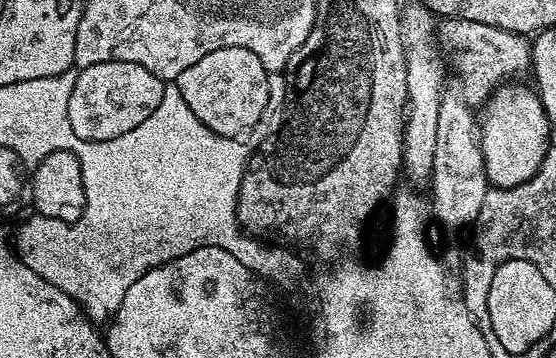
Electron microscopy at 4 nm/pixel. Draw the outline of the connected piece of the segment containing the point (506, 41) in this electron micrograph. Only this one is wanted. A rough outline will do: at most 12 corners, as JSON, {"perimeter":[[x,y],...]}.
{"perimeter":[[445,19],[438,40],[476,110],[529,71],[525,37]]}

